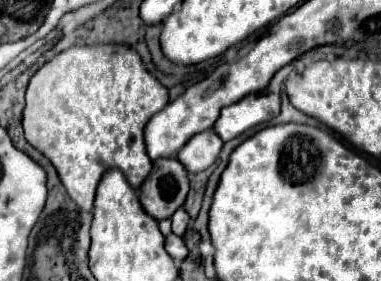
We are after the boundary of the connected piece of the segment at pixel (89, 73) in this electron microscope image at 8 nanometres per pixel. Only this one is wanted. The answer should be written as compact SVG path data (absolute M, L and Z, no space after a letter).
M124 44L72 46L46 62L30 80L24 108L24 136L58 170L70 198L82 208L92 210L96 186L108 168L120 168L128 182L138 188L152 168L146 154L144 126L168 104L168 88L162 86L142 64L140 54Z

